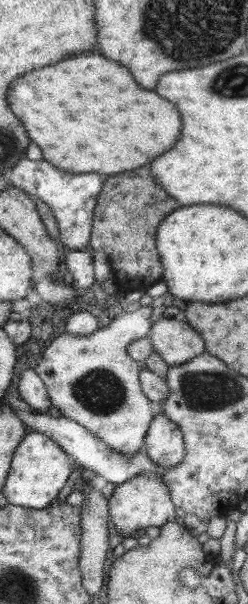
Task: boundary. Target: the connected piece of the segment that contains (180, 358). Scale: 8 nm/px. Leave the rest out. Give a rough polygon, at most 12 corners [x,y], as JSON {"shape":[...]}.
{"shape":[[161,317],[148,339],[161,360],[179,366],[203,352],[187,322]]}

